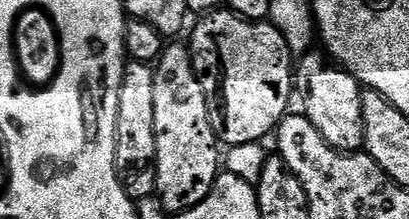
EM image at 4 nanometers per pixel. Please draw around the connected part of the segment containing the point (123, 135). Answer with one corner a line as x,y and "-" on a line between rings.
130,61
119,88
119,112
115,136
117,179
134,200
154,197
157,188
157,145
155,144
155,76
147,62

